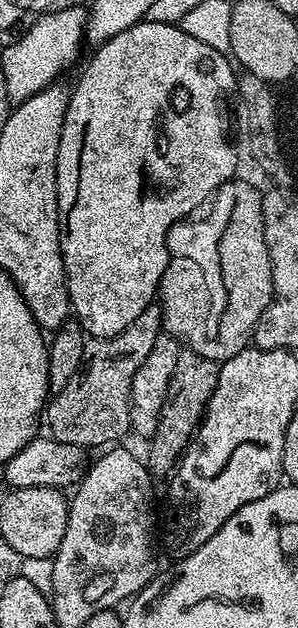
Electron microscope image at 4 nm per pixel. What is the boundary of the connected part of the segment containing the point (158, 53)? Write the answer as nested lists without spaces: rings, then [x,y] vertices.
[[[143,21],[124,29],[124,33],[116,33],[116,37],[112,37],[107,43],[101,44],[97,48],[98,51],[86,63],[86,68],[82,71],[82,76],[78,79],[78,84],[72,87],[70,91],[70,104],[66,110],[64,117],[64,125],[62,126],[62,136],[60,137],[60,149],[56,157],[56,189],[58,190],[58,228],[60,229],[60,249],[62,250],[62,260],[64,261],[64,269],[66,270],[66,284],[68,285],[68,293],[70,294],[70,306],[72,308],[73,318],[81,325],[87,336],[96,339],[107,339],[116,333],[120,333],[124,329],[128,329],[128,325],[132,325],[132,321],[136,321],[136,317],[140,317],[140,313],[144,313],[146,307],[151,306],[155,302],[158,294],[158,286],[164,277],[164,269],[170,260],[170,251],[166,247],[166,238],[172,229],[174,223],[180,222],[181,219],[193,216],[199,210],[198,206],[213,193],[217,187],[222,187],[234,175],[234,170],[240,165],[240,158],[234,152],[234,143],[232,139],[226,136],[226,119],[222,116],[222,94],[230,91],[234,87],[234,71],[236,67],[233,62],[225,54],[213,51],[208,45],[202,41],[198,41],[196,37],[189,36],[188,33],[182,31],[181,26],[172,23],[156,23],[153,21]]]

